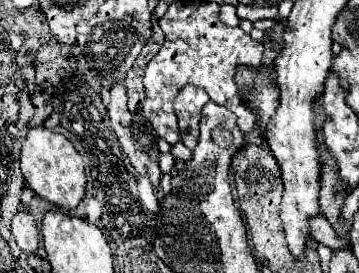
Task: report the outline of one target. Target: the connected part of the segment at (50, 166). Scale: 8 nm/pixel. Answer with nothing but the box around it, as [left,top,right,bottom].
[21,127,87,209]

